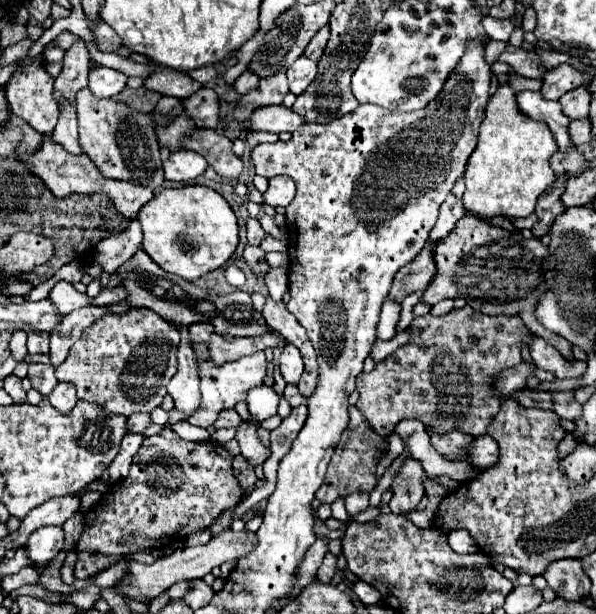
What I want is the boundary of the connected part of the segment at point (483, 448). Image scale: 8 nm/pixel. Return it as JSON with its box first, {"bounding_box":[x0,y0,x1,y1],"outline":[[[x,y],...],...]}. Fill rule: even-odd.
{"bounding_box":[466,435,498,471],"outline":[[[482,435],[474,439],[472,451],[466,461],[470,461],[480,471],[492,467],[494,463],[498,463],[498,443],[490,435]]]}

